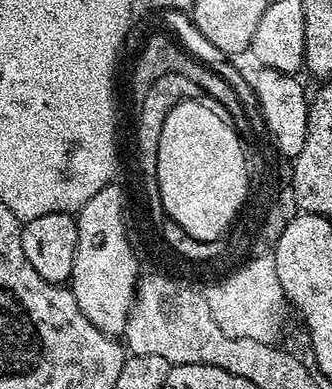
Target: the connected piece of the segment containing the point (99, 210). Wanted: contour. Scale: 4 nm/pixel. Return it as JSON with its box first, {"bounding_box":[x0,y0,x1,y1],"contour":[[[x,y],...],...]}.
{"bounding_box":[68,185,140,335],"contour":[[[106,185],[78,210],[78,242],[68,282],[68,288],[74,292],[76,303],[80,303],[80,311],[84,311],[88,323],[111,335],[125,334],[126,320],[140,280],[122,237],[121,218],[118,218],[120,204],[118,189]]]}

